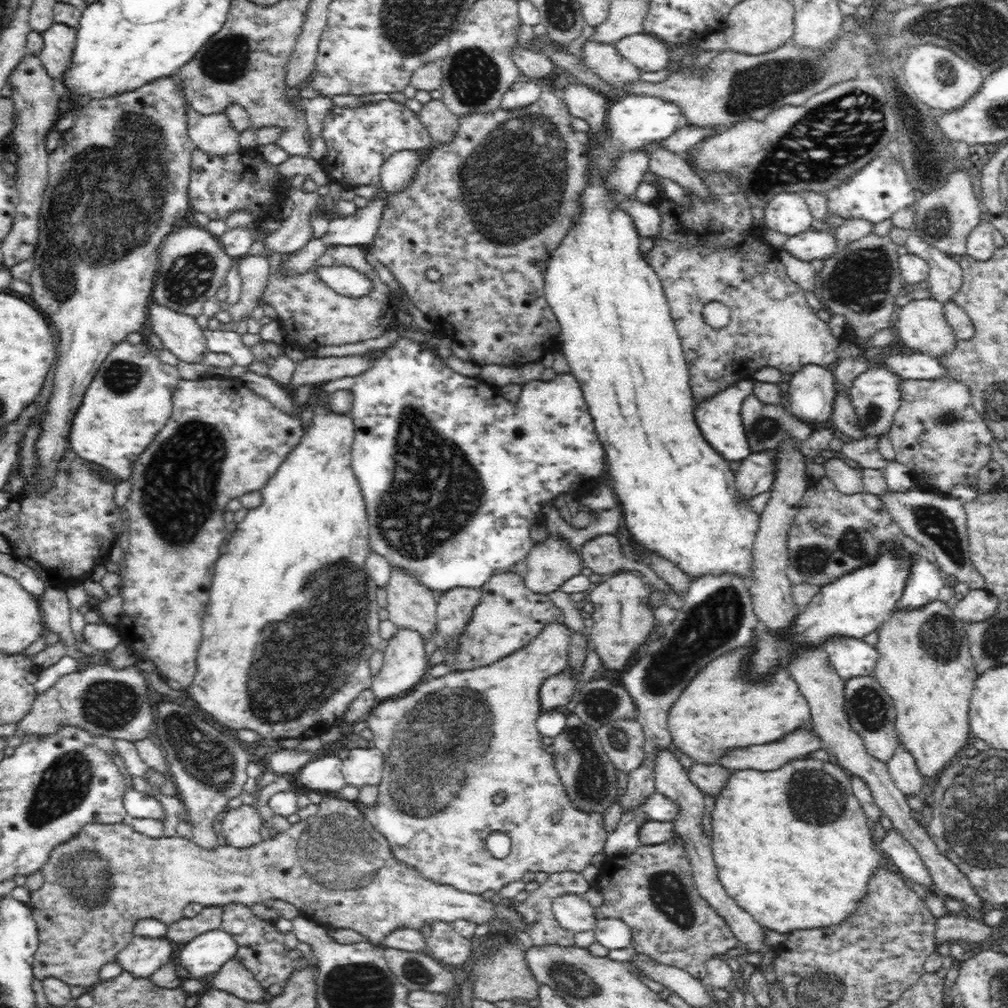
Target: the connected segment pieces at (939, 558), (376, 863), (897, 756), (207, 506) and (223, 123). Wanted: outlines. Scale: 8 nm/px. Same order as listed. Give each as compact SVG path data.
M917 489L908 492L884 492L879 496L880 502L892 516L894 522L904 531L905 536L914 540L933 553L939 570L948 576L954 576L957 581L970 584L974 590L982 590L986 579L978 572L972 562L967 534L967 515L963 508L964 501L944 492L934 494Z
M325 795L319 804L319 810L308 819L302 819L298 823L291 824L290 828L279 832L274 838L264 840L258 845L249 848L234 848L230 845L220 846L216 851L201 851L199 847L196 847L193 840L187 840L183 837L163 837L163 838L151 838L145 834L136 832L128 825L127 821L112 823L112 824L98 824L98 823L86 823L82 826L80 832L78 832L74 838L68 842L58 844L56 848L50 852L49 859L40 868L42 876L44 876L44 883L42 887L34 892L31 892L30 900L27 905L30 907L31 915L37 924L37 933L39 945L37 951L34 953L32 959L32 968L35 978L43 979L47 976L58 977L59 980L65 981L71 987L82 987L90 989L96 983L100 981L100 970L106 964L115 962L115 956L134 938L135 926L139 924L141 920L154 919L163 922L164 924L174 924L178 920L184 918L183 910L187 904L198 903L205 907L213 906L220 907L230 903L244 903L251 907L256 903L263 903L265 900L285 900L290 904L298 907L298 910L302 912L307 918L311 918L313 921L320 923L323 926L336 927L338 929L350 929L354 932L364 934L364 937L368 937L368 942L372 942L376 945L379 944L379 940L384 938L391 930L400 927L408 927L418 929L428 921L443 920L447 923L453 923L455 920L468 920L468 922L474 922L474 924L504 924L508 928L508 936L512 939L512 934L520 934L520 932L530 932L531 924L526 920L526 915L520 913L513 902L508 904L500 904L500 902L494 902L494 900L486 900L484 896L462 892L454 886L436 884L426 880L420 876L419 872L413 871L411 868L405 867L400 864L388 846L388 841L375 830L374 826L366 820L366 817L360 812L360 808L357 806L357 802L348 801L345 798L339 796Z
M901 744L894 750L892 758L887 762L887 768L897 788L904 791L906 796L915 795L922 790L924 777L916 764L916 757L906 746Z
M233 378L230 382L218 382L218 380L184 380L177 384L176 390L172 395L174 408L172 416L166 422L164 430L156 436L156 440L146 448L146 452L138 458L136 462L136 474L134 474L134 486L127 498L126 511L128 513L128 548L124 552L120 577L122 588L119 595L122 598L122 612L119 619L114 622L114 629L125 636L125 642L130 646L133 654L139 659L149 659L156 665L157 671L164 676L171 686L183 691L184 696L191 688L192 682L196 678L198 667L196 658L200 650L203 639L203 616L205 606L208 604L212 578L215 572L216 561L221 558L218 551L220 544L226 543L229 535L225 529L223 514L226 506L232 499L238 499L243 494L260 491L266 481L277 471L277 468L284 462L288 453L300 442L303 437L304 428L302 420L295 416L290 416L286 412L272 406L265 398L258 396L249 388L244 388L238 378Z
M225 114L196 116L188 132L195 151L203 152L206 156L224 158L242 149L239 134L230 126Z

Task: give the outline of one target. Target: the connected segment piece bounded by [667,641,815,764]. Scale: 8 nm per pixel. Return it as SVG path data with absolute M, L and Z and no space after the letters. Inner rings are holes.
M755 644L721 654L701 668L669 710L668 727L676 748L693 761L714 764L717 757L732 748L768 744L799 728L815 731L806 697L784 664L762 680L752 678L750 668Z

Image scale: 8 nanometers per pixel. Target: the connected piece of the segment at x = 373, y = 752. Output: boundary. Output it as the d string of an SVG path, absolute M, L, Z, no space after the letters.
M372 745L366 749L350 750L341 769L344 783L359 789L366 785L378 787L385 762L383 752Z

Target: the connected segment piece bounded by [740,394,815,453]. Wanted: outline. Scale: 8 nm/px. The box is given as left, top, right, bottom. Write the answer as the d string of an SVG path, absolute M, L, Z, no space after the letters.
M752 394L742 401L740 418L752 453L776 449L788 435L804 441L815 431L782 404L766 404Z

